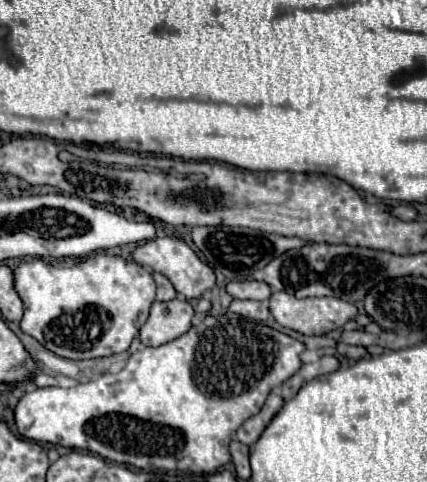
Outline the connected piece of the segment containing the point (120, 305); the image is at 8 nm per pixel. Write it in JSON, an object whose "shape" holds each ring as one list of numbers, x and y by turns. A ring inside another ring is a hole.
{"shape":[[96,254,68,260,34,258,16,270,16,290,24,302,20,330,68,360,90,360,126,352,146,322,156,296,152,274,122,256]]}

